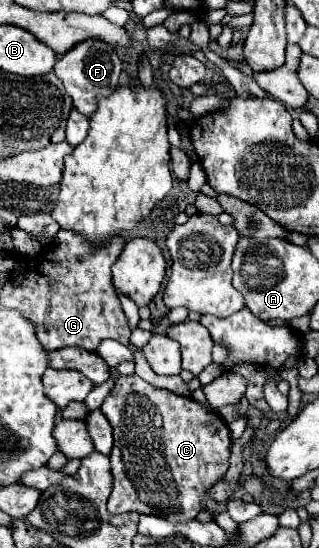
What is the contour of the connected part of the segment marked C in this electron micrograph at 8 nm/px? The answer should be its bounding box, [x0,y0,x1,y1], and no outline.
[102,374,230,522]

